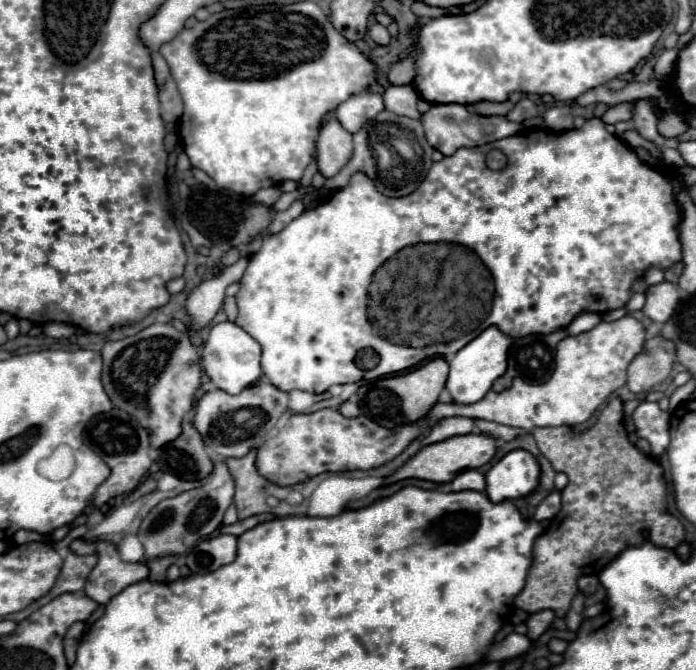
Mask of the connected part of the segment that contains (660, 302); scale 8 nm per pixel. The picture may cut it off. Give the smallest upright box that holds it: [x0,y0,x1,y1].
[643,282,679,324]

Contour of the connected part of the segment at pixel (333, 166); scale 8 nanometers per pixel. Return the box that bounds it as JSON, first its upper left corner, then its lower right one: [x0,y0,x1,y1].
[317,118,351,178]

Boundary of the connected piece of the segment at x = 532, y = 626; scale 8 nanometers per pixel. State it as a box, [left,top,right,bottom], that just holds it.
[527,610,555,640]

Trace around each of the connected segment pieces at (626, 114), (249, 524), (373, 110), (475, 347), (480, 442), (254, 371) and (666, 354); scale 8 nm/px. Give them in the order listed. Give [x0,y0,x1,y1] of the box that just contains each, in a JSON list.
[[603,104,633,124],[221,514,275,536],[335,90,385,134],[447,326,511,404],[385,434,495,484],[203,320,261,394],[627,336,675,392]]

